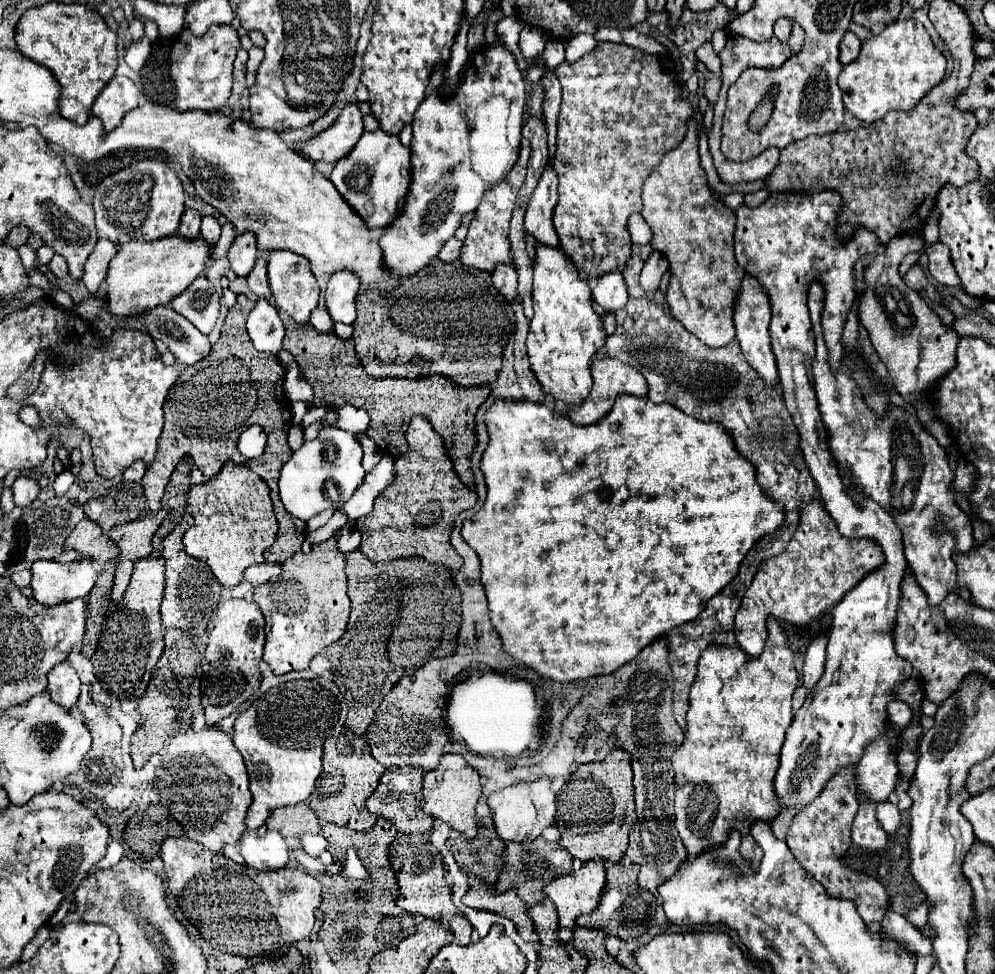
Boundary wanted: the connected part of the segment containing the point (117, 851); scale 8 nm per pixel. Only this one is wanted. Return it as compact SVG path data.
M116 841L108 843L108 851L106 851L106 855L98 861L98 867L110 869L112 865L116 865L116 863L122 859L122 853L124 853L124 849L122 849L120 843L116 843Z

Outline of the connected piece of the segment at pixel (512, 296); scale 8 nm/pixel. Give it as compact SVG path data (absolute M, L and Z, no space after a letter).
M500 263L494 271L492 271L492 281L494 287L510 301L518 301L518 273L514 271L512 265L504 265Z

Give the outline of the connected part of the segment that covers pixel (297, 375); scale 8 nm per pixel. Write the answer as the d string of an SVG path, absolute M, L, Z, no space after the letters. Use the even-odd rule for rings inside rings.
M292 359L290 363L290 369L286 371L286 383L284 383L284 391L288 395L290 401L304 401L304 403L310 403L312 397L314 397L314 391L312 387L304 381L300 369L298 369L298 363Z

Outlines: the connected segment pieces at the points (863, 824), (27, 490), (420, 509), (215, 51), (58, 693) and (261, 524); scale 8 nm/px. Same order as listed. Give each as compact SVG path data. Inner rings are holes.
M860 803L852 826L852 841L864 855L876 857L886 847L886 833L876 821L876 803Z
M18 477L12 485L14 491L14 503L18 507L28 507L40 493L38 493L38 481L34 477Z
M422 415L414 417L408 431L408 451L394 461L396 479L376 497L374 509L360 521L366 525L366 542L360 545L368 559L388 561L422 557L430 563L446 565L452 571L462 567L462 557L450 545L450 533L456 517L476 505L476 493L456 475L444 439Z
M230 25L210 27L206 35L194 37L190 31L180 31L170 45L170 79L176 87L176 107L178 111L200 109L210 111L222 107L232 89L232 63L240 49L238 31Z
M68 661L56 665L50 671L48 693L50 693L50 699L54 699L54 703L64 707L66 711L70 711L76 705L80 695L80 679L76 671L68 665Z
M226 463L208 483L188 493L194 527L186 531L186 553L210 565L222 587L236 587L244 581L246 567L264 563L264 551L274 543L278 521L274 517L270 489L260 475L246 465Z

